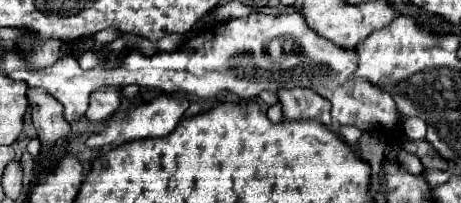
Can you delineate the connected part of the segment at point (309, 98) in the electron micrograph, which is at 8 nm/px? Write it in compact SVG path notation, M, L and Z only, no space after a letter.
M281 89L277 93L279 103L283 107L283 119L297 121L297 119L317 119L323 125L331 123L331 105L319 93L311 89Z

